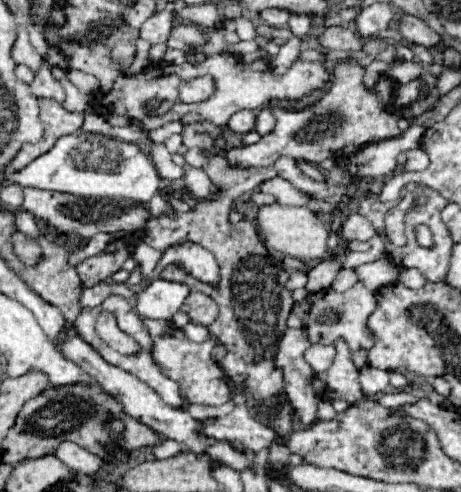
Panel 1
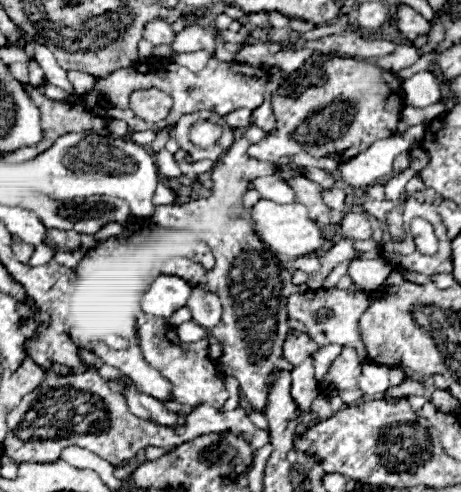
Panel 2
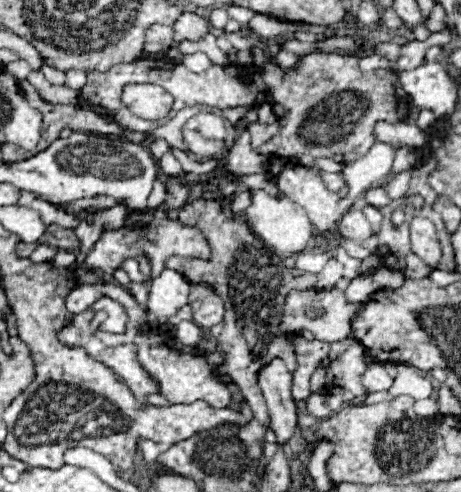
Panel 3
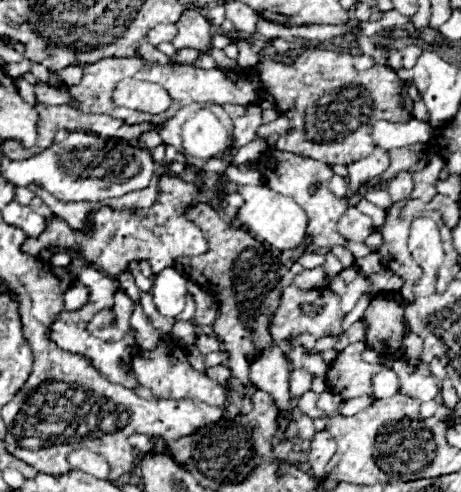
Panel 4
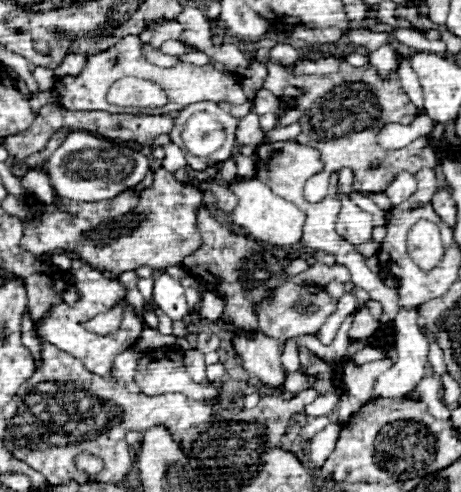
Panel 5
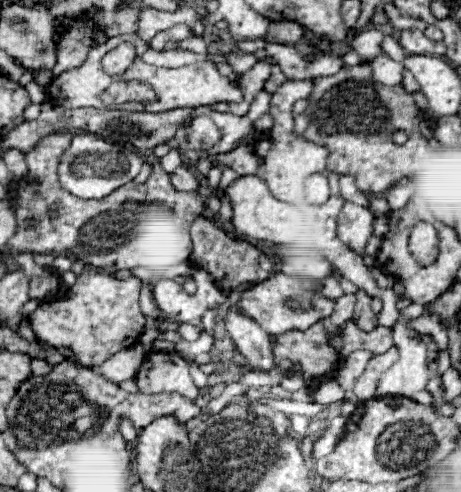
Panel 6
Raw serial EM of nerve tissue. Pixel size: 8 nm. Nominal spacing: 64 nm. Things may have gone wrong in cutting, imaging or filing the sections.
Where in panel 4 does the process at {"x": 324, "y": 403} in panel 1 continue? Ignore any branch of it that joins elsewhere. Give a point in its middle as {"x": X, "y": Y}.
{"x": 307, "y": 404}

